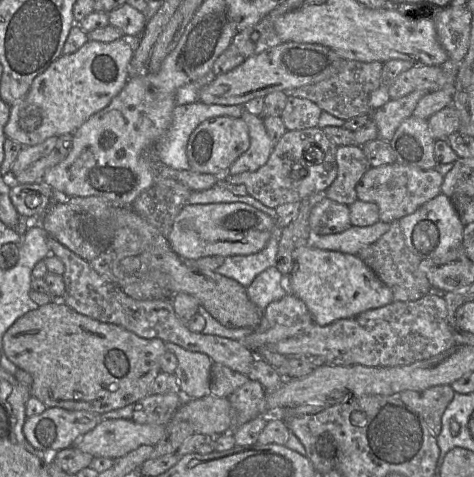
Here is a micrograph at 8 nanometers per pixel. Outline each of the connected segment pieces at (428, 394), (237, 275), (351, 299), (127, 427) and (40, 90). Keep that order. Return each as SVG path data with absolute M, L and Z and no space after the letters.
M437 385L422 391L404 390L398 398L421 415L431 433L437 437L442 430L442 415L455 393L451 385Z
M275 222L274 233L264 249L250 255L227 256L215 271L247 288L260 273L275 266L280 235L281 229Z
M302 246L292 253L292 269L284 276L287 293L301 299L313 322L320 326L355 317L394 301L392 291L357 255Z
M132 419L101 420L73 446L94 458L114 460L142 445L154 447L165 432L166 425L138 424Z
M138 37L105 43L88 40L80 49L60 56L33 80L28 93L10 106L4 133L21 146L34 146L50 137L73 134L92 115L104 109L129 79L129 63Z

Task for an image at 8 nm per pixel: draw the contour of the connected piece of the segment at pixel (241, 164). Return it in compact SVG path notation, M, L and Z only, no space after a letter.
M244 109L241 118L247 125L250 145L229 167L226 172L229 175L258 170L267 163L273 149L260 116L250 114Z

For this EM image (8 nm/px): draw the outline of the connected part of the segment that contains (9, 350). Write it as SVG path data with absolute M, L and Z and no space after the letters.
M59 299L19 317L4 333L2 347L8 360L32 377L31 396L46 408L87 411L96 415L135 404L149 395L153 380L161 372L160 357L167 351L165 342L158 338L141 338L119 325L94 320Z

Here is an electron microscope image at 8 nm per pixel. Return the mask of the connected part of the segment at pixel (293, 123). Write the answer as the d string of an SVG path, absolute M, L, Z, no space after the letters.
M289 96L281 119L287 130L303 130L317 127L321 112L314 102Z

